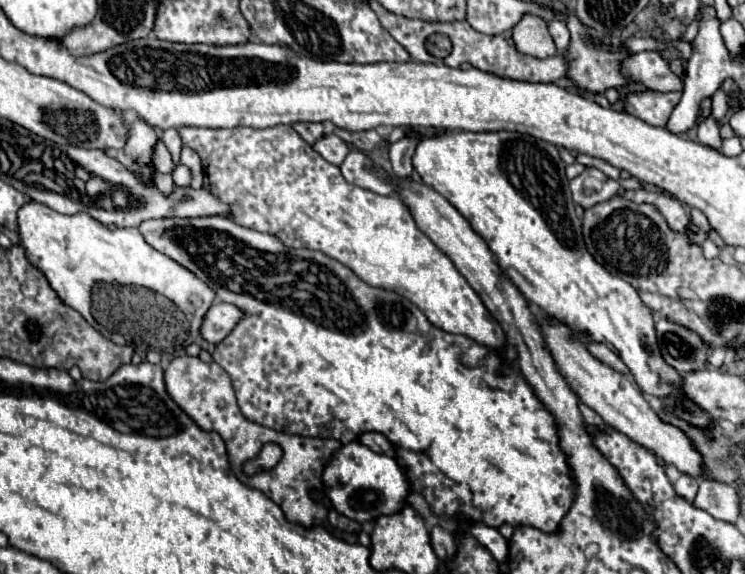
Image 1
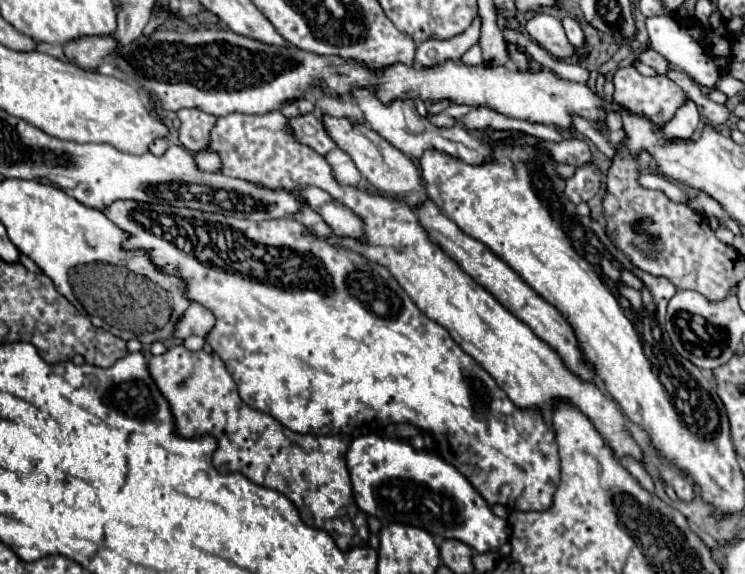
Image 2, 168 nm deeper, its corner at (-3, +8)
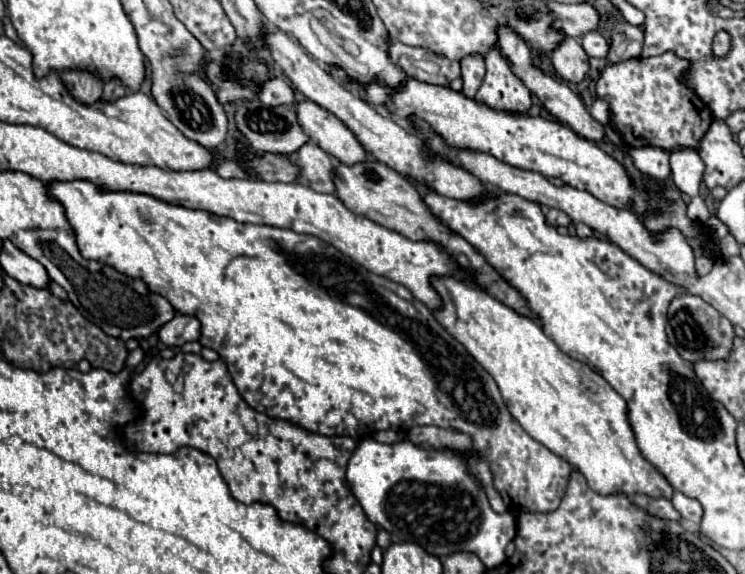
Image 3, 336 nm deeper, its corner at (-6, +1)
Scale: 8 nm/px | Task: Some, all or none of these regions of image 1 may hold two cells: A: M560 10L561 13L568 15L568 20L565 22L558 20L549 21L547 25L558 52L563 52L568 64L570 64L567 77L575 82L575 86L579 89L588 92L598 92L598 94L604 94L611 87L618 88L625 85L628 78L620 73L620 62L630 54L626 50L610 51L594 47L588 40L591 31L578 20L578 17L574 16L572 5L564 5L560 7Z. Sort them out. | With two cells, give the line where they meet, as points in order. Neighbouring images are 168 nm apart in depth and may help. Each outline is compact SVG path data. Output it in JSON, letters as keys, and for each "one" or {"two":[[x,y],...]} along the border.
{"A":{"two":[[565,22],[570,40],[568,48],[563,52]]}}

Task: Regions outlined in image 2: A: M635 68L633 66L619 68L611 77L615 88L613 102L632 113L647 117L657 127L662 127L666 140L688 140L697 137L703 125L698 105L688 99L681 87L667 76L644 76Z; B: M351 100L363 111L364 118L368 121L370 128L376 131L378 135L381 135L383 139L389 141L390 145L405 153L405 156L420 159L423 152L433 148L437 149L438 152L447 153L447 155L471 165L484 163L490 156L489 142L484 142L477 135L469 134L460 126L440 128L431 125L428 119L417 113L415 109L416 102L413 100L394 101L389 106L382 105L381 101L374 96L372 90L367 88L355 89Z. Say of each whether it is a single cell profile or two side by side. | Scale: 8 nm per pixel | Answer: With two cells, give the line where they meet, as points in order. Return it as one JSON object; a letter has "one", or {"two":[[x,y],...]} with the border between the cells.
{"A":{"two":[[687,97],[676,109],[674,115],[662,127]]},"B":"one"}

